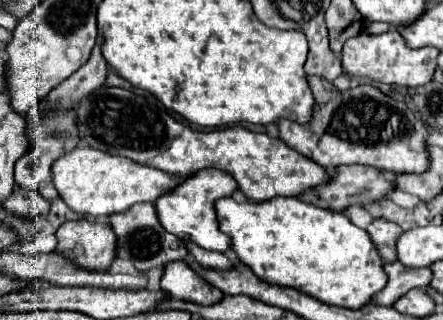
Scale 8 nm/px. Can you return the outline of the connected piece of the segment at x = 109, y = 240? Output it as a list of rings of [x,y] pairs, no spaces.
[[[86,218],[70,220],[58,228],[56,236],[58,236],[58,246],[54,252],[68,256],[68,260],[80,264],[82,268],[110,268],[112,260],[116,258],[116,234],[104,220],[94,220],[94,222],[88,222]]]

